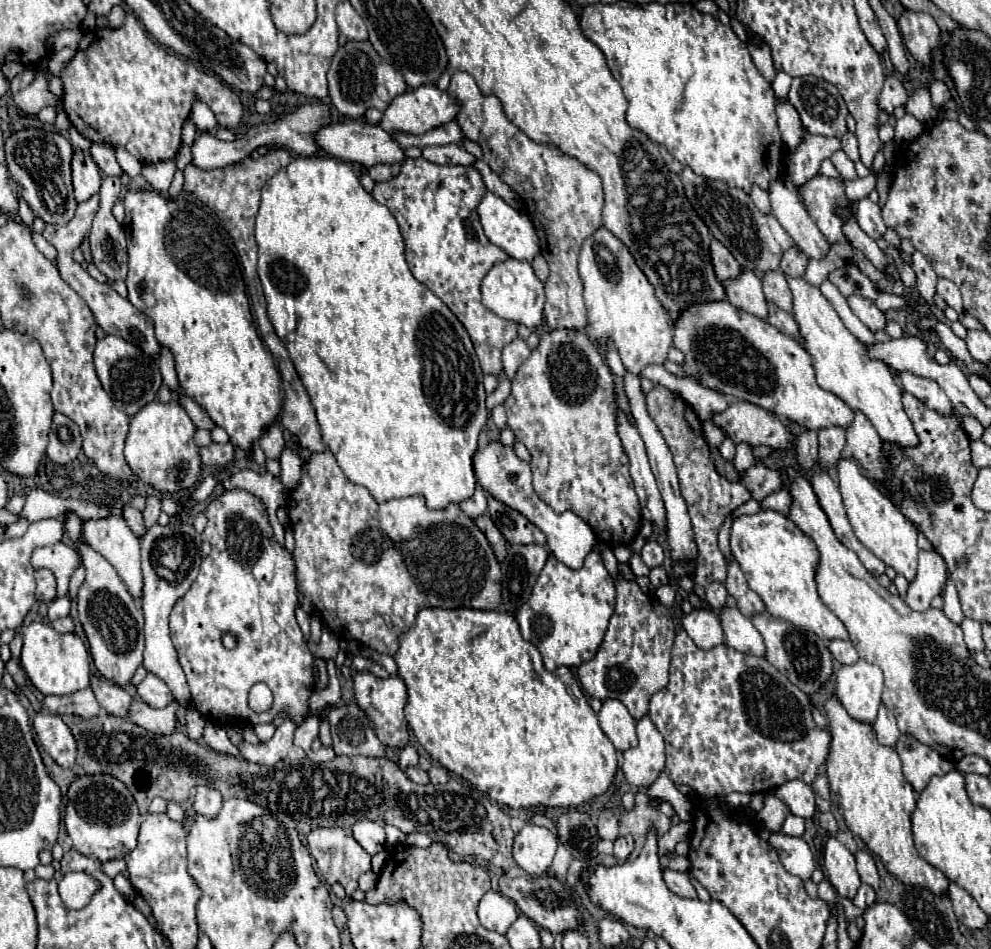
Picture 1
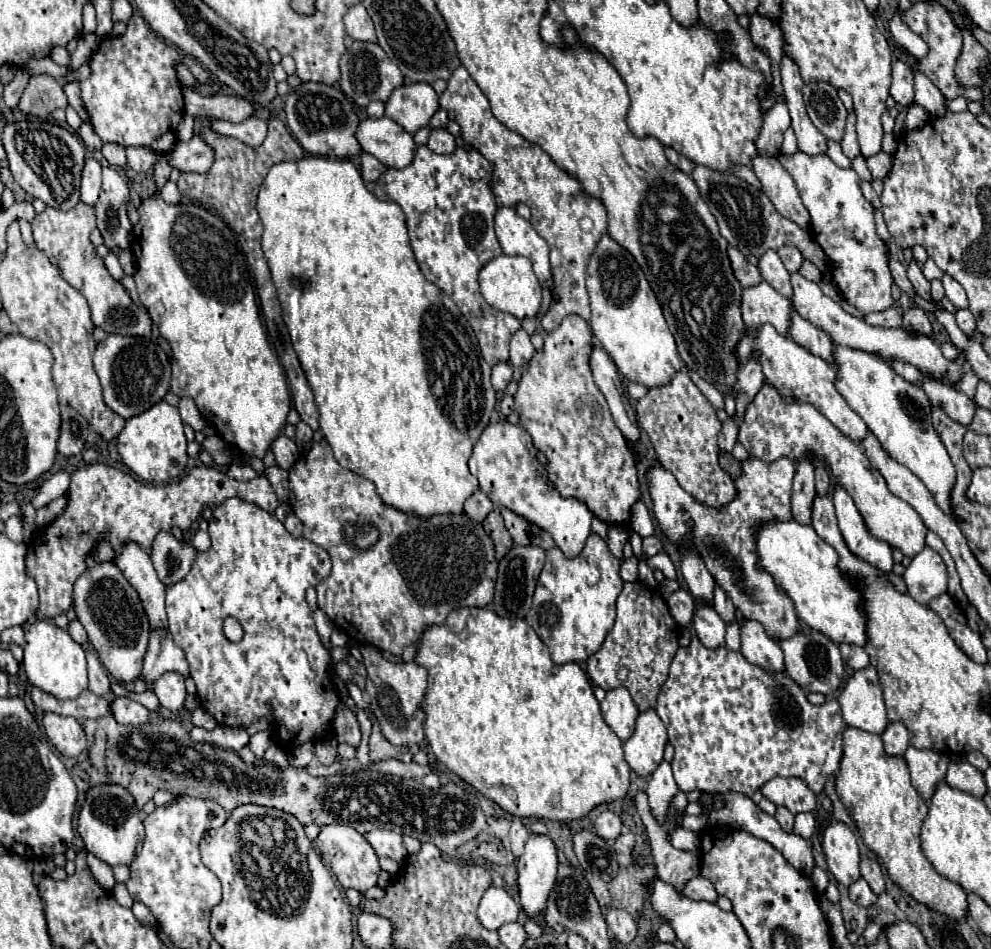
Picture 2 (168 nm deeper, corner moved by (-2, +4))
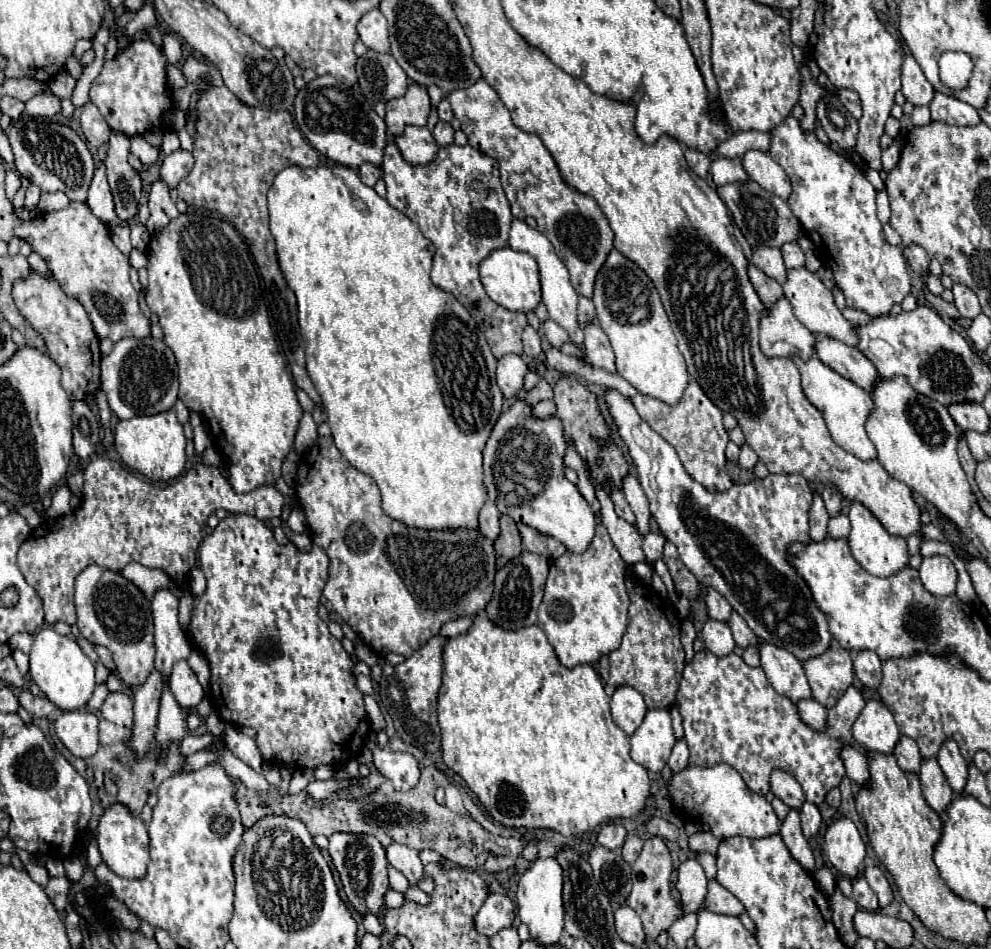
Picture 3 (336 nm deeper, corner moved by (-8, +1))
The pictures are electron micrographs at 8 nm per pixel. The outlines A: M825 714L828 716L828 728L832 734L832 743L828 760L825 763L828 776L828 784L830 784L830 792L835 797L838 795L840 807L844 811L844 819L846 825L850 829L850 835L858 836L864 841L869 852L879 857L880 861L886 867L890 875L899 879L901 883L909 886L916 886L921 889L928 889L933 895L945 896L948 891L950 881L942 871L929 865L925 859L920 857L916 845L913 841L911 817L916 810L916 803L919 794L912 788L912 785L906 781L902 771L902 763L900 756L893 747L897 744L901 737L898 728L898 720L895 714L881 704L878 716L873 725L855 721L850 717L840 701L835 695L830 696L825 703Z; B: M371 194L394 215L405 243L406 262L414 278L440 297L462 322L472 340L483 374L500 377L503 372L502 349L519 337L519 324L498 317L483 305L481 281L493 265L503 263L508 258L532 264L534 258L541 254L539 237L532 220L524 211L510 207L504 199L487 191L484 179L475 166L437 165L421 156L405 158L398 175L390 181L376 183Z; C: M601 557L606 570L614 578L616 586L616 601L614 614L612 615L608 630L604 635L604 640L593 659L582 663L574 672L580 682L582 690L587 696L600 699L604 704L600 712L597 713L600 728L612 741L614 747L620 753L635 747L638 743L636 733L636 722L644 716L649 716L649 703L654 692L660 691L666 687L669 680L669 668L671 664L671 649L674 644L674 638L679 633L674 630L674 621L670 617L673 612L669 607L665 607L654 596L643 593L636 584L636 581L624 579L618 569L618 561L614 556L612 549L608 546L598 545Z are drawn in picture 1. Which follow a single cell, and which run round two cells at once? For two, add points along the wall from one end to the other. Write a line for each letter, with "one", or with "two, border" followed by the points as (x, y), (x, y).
A: two, border (873, 725), (877, 741), (892, 748)
B: two, border (487, 191), (480, 198), (476, 207), (478, 220), (485, 236), (501, 248), (509, 257)
C: two, border (604, 702), (608, 698), (617, 698), (636, 721)

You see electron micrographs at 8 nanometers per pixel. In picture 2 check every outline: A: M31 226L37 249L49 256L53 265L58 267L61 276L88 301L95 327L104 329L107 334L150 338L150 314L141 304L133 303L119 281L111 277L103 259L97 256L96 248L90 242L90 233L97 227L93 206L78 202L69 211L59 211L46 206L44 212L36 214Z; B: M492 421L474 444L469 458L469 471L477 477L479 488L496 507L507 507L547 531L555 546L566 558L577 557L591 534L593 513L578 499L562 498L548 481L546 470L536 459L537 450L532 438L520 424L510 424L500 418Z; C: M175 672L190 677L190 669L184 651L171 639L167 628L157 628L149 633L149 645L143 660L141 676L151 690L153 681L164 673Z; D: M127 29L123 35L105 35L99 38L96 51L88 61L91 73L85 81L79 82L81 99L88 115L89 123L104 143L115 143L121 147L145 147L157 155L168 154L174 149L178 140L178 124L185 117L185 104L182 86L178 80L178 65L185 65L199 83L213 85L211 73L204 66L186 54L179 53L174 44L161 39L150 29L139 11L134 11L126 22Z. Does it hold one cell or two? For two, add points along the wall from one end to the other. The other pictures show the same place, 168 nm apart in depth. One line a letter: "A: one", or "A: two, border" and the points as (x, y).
A: one
B: one
C: one
D: one

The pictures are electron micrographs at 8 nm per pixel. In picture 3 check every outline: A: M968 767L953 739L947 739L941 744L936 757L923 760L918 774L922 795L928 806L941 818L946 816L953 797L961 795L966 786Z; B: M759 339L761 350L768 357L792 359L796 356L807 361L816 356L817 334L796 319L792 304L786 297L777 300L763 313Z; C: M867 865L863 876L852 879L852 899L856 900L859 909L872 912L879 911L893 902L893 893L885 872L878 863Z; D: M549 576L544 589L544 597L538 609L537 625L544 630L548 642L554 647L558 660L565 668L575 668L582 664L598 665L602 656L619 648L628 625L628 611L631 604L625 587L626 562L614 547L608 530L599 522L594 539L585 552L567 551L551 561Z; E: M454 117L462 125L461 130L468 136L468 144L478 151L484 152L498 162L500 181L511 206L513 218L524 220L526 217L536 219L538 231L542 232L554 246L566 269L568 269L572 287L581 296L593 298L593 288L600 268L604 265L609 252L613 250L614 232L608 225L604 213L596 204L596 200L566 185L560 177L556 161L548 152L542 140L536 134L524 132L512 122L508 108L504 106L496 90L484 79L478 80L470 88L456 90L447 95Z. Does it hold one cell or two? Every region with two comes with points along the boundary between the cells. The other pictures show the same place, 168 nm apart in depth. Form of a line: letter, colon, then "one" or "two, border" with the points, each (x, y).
A: two, border (935, 757), (941, 772), (956, 794)
B: one
C: two, border (863, 875), (877, 898), (879, 908)
D: one
E: one

